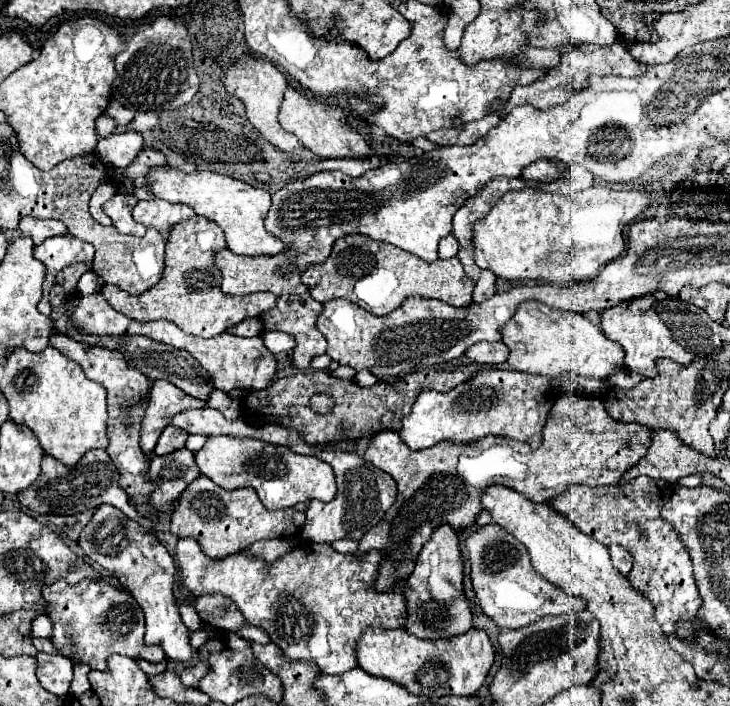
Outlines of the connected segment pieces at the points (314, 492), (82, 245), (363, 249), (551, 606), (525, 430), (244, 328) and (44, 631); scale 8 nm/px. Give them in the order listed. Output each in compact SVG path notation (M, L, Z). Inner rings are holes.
M230 436L208 438L204 448L196 452L196 464L204 476L226 490L252 486L268 510L290 508L306 500L330 502L336 498L336 480L330 464L262 440L234 440Z
M70 234L64 236L52 236L44 240L40 246L34 248L34 258L44 262L46 266L46 278L44 278L44 296L38 304L38 310L46 316L50 316L52 308L49 300L50 288L56 280L56 274L72 264L78 262L92 262L94 258L94 246L88 242L82 242Z
M348 234L338 238L332 254L322 264L312 264L302 274L302 282L318 302L346 298L376 316L396 310L408 296L436 298L450 306L468 306L472 302L472 280L466 276L458 258L424 262L422 258L388 242L376 242L364 234Z
M486 524L478 528L466 540L466 548L470 554L470 576L478 604L482 612L490 616L500 628L522 628L544 616L558 616L586 608L582 598L576 598L538 576L530 564L526 546L504 532L498 524Z
M488 370L450 392L424 390L412 406L410 416L402 420L400 438L412 450L434 446L442 440L474 442L486 434L506 436L538 448L542 442L542 426L554 402L550 388L538 384L536 374L516 370Z
M246 318L240 324L228 328L228 332L238 334L238 336L256 336L256 334L262 332L262 324L260 324L258 318Z
M38 614L32 620L32 636L34 638L50 638L50 630L52 630L52 622L46 614Z

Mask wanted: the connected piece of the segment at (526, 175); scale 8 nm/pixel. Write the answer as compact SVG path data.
M538 160L522 170L522 178L534 182L556 182L560 176L562 176L562 168L550 160Z

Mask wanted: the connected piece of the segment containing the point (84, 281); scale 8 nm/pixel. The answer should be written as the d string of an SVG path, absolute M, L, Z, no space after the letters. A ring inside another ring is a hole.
M86 272L78 282L78 290L80 290L82 296L86 296L86 294L92 294L92 292L100 292L102 284L104 282L94 272Z

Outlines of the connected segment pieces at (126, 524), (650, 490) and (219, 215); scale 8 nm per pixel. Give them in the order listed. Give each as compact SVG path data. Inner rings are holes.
M100 504L90 522L84 526L78 544L82 552L108 572L112 572L124 590L132 594L146 618L144 642L158 644L166 652L166 658L176 662L188 662L192 658L192 648L188 642L190 630L180 620L176 598L172 592L176 564L168 550L158 542L156 534L144 530L136 520L126 518L118 508L110 504Z
M638 476L620 486L572 486L562 496L552 500L554 510L560 510L588 536L602 540L604 544L620 544L632 554L630 584L648 596L656 606L656 622L682 622L688 620L700 628L698 610L702 606L688 548L678 538L676 530L660 518L662 504L672 494L672 484L654 480L650 476Z
M168 166L152 168L146 174L146 184L148 184L148 190L154 196L188 204L190 208L194 208L194 212L198 216L204 216L204 218L216 222L224 230L226 246L234 254L244 254L244 256L268 254L268 256L274 256L274 254L280 254L286 248L284 242L280 242L278 238L272 238L264 230L262 222L264 222L264 216L270 208L270 194L262 188L254 188L246 182L240 182L240 180L234 180L230 176L210 172L210 170L182 172L182 170L168 168Z

